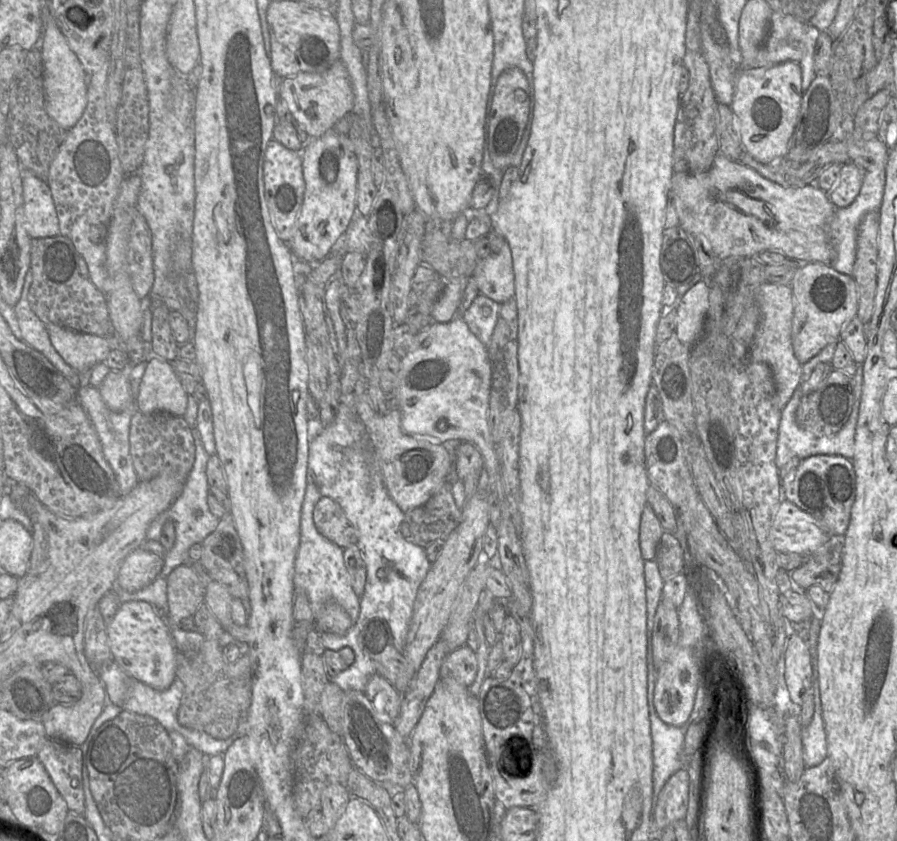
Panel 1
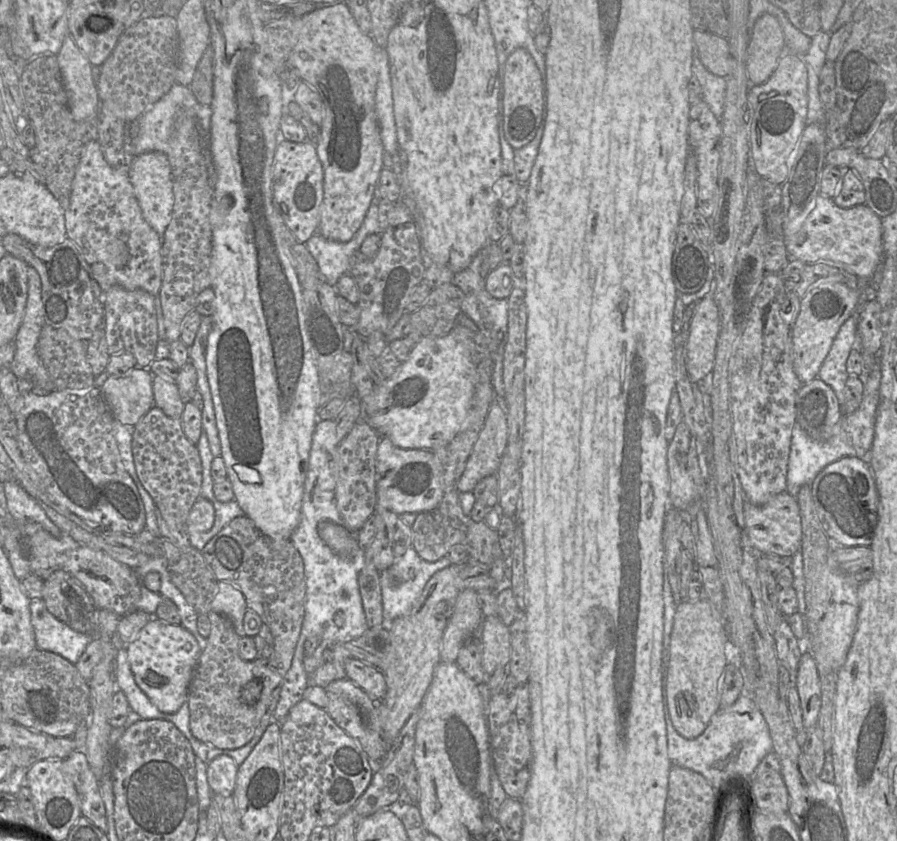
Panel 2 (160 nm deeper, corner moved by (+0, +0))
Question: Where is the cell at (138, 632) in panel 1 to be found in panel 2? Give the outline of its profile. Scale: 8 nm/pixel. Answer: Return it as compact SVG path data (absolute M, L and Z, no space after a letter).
M154 617L141 629L137 638L124 646L135 682L163 713L173 714L187 701L188 687L201 653L191 632Z

